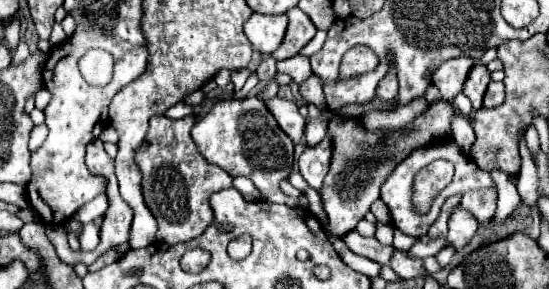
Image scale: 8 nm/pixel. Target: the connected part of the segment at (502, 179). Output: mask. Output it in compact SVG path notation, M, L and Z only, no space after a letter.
M492 169L490 175L498 189L498 209L496 209L494 219L496 219L496 223L500 223L516 209L516 205L520 203L520 195L516 191L516 185L508 177L508 173L504 173L502 169Z

